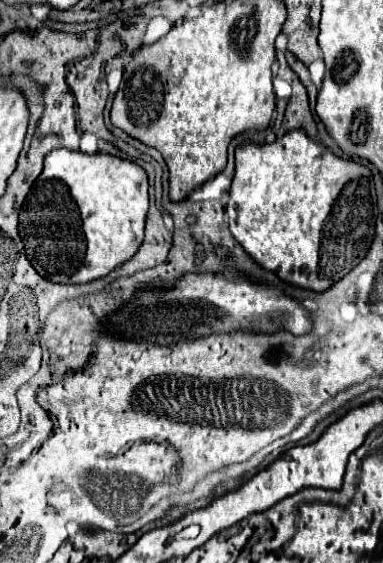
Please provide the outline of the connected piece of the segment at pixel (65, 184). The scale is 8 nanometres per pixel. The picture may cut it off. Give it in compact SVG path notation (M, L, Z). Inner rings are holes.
M54 149L46 155L44 159L44 171L40 173L40 177L34 181L32 191L28 193L28 197L24 199L24 207L20 209L20 235L22 235L22 243L24 243L24 251L28 261L32 263L32 267L46 279L54 281L54 283L90 283L94 279L106 277L110 271L114 271L114 267L120 267L126 259L132 259L134 253L138 251L142 239L144 239L144 221L146 221L146 213L148 213L148 177L144 173L142 167L138 167L132 161L122 161L118 157L112 155L104 155L104 153L96 153L96 155L86 155L80 151L68 151L68 149Z

